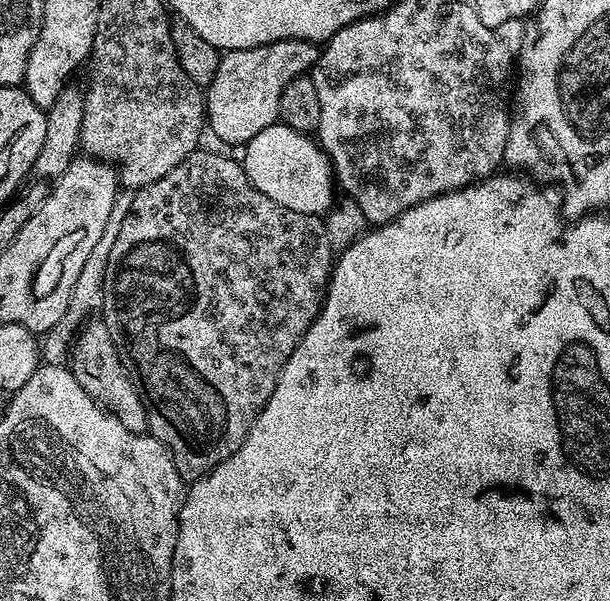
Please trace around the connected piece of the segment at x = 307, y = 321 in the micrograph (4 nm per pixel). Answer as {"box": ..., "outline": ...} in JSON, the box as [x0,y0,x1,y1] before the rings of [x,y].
{"box":[101,151,333,483],"outline":[[[206,151],[190,153],[182,163],[173,167],[173,171],[169,171],[169,175],[149,183],[132,197],[135,198],[132,199],[131,206],[126,206],[123,222],[117,231],[117,239],[109,251],[109,263],[103,284],[101,319],[107,324],[109,335],[127,368],[131,382],[139,388],[139,394],[147,408],[147,428],[150,436],[156,437],[165,446],[167,452],[174,457],[175,466],[184,482],[190,483],[199,480],[213,467],[229,459],[229,455],[233,455],[233,451],[241,447],[257,415],[263,410],[265,403],[269,403],[289,355],[293,355],[297,343],[301,343],[305,331],[309,331],[321,311],[323,299],[327,296],[327,284],[331,282],[333,250],[322,216],[289,211],[289,207],[273,203],[269,195],[261,195],[261,191],[253,187],[242,164],[232,158],[226,158],[225,155]]]}

